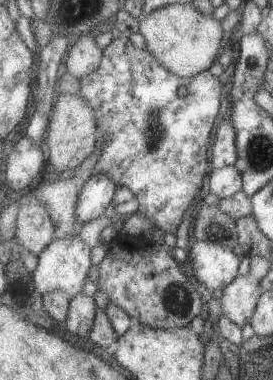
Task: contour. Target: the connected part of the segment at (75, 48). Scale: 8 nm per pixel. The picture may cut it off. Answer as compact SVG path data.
M99 31L81 36L71 45L64 61L64 70L70 71L82 79L84 76L90 75L102 63L104 50L100 51L100 47L94 41Z

